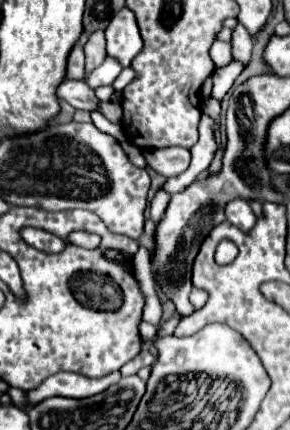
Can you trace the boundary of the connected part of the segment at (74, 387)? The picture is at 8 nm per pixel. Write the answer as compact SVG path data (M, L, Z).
M59 372L55 376L49 376L41 386L37 386L33 392L27 392L29 406L37 404L37 400L45 400L49 396L67 396L67 398L85 398L103 392L105 388L117 384L121 378L121 372L111 372L103 378L85 378L81 374L73 372Z

